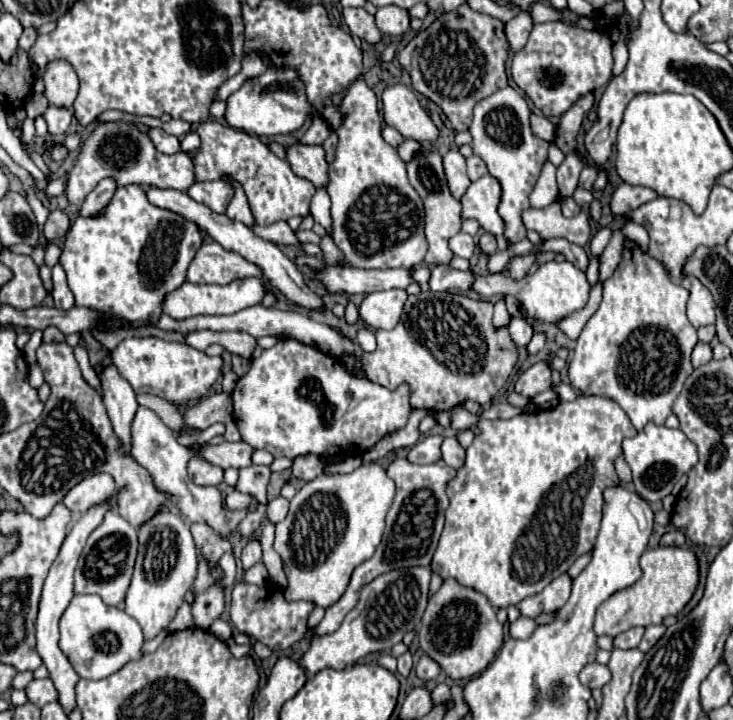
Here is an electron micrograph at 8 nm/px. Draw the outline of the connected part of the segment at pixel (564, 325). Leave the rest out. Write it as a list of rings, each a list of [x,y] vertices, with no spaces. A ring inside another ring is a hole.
[[[596,284],[596,286],[592,288],[592,292],[590,292],[590,298],[588,298],[586,306],[580,308],[580,310],[576,310],[576,312],[572,312],[570,316],[558,320],[556,326],[558,326],[570,340],[576,340],[578,334],[580,334],[580,330],[582,330],[584,324],[588,322],[588,318],[596,312],[596,308],[598,308],[598,304],[600,304],[600,298],[602,298],[602,286]]]

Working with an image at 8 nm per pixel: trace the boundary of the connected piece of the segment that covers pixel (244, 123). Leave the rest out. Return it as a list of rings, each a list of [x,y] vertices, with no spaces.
[[[270,66],[262,76],[246,80],[240,90],[228,96],[226,100],[226,122],[244,130],[246,134],[256,136],[276,136],[292,134],[304,126],[306,120],[314,116],[314,106],[306,96],[306,84],[302,82],[298,70],[294,68],[274,68]]]

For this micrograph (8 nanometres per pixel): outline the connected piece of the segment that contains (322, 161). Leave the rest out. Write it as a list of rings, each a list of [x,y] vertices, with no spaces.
[[[292,144],[286,150],[286,162],[296,176],[310,180],[316,188],[328,186],[328,160],[322,146]]]

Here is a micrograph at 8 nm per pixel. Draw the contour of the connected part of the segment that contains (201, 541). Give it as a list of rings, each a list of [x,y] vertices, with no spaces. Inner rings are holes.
[[[192,524],[190,530],[192,530],[192,536],[194,536],[196,548],[198,548],[200,556],[208,562],[210,570],[218,564],[218,558],[224,552],[232,550],[232,544],[228,540],[222,540],[220,536],[216,536],[212,532],[212,528],[208,528],[206,524]]]

